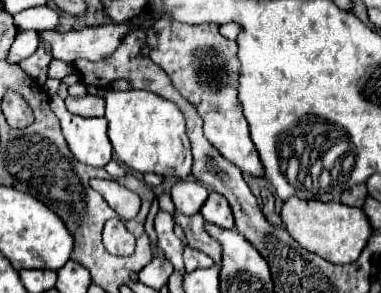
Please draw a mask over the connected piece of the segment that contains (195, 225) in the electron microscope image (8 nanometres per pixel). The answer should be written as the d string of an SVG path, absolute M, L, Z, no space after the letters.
M176 211L174 215L174 221L184 229L186 233L186 241L190 247L198 249L198 251L204 251L206 255L210 255L216 263L218 263L218 255L220 255L220 247L214 239L210 239L210 235L206 233L204 229L204 219L200 213L194 213L194 215L182 215Z

